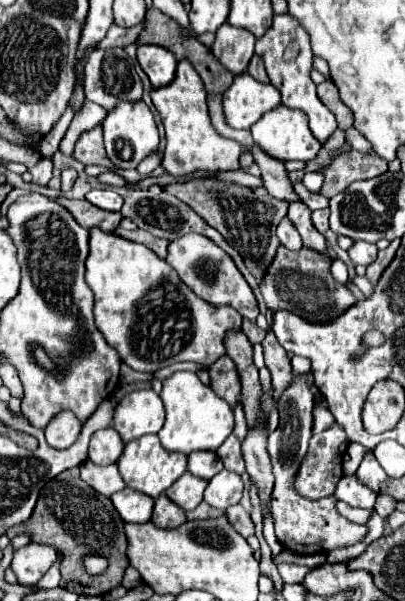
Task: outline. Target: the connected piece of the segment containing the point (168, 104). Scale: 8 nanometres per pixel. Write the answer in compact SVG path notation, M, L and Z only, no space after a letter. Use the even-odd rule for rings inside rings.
M181 60L177 64L175 80L163 88L153 90L151 98L157 112L161 114L167 132L167 148L161 166L169 176L193 176L195 172L239 170L239 156L243 148L239 146L239 142L219 136L217 130L211 126L207 112L207 90L191 62Z

